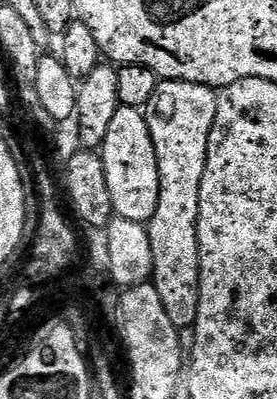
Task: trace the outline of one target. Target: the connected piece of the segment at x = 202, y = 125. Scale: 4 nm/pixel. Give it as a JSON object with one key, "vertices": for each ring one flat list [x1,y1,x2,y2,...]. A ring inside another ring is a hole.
{"vertices":[[161,81,148,105,143,107,144,119,150,128,150,140,154,140,154,156,158,160,158,208,148,221,150,252,154,252,152,277,162,304,178,329,192,327,197,320,200,303,200,249,198,248,198,196,202,192,202,176,206,172,206,156,210,144,210,132,214,128,214,116,218,112,218,94,213,87,189,82]]}

